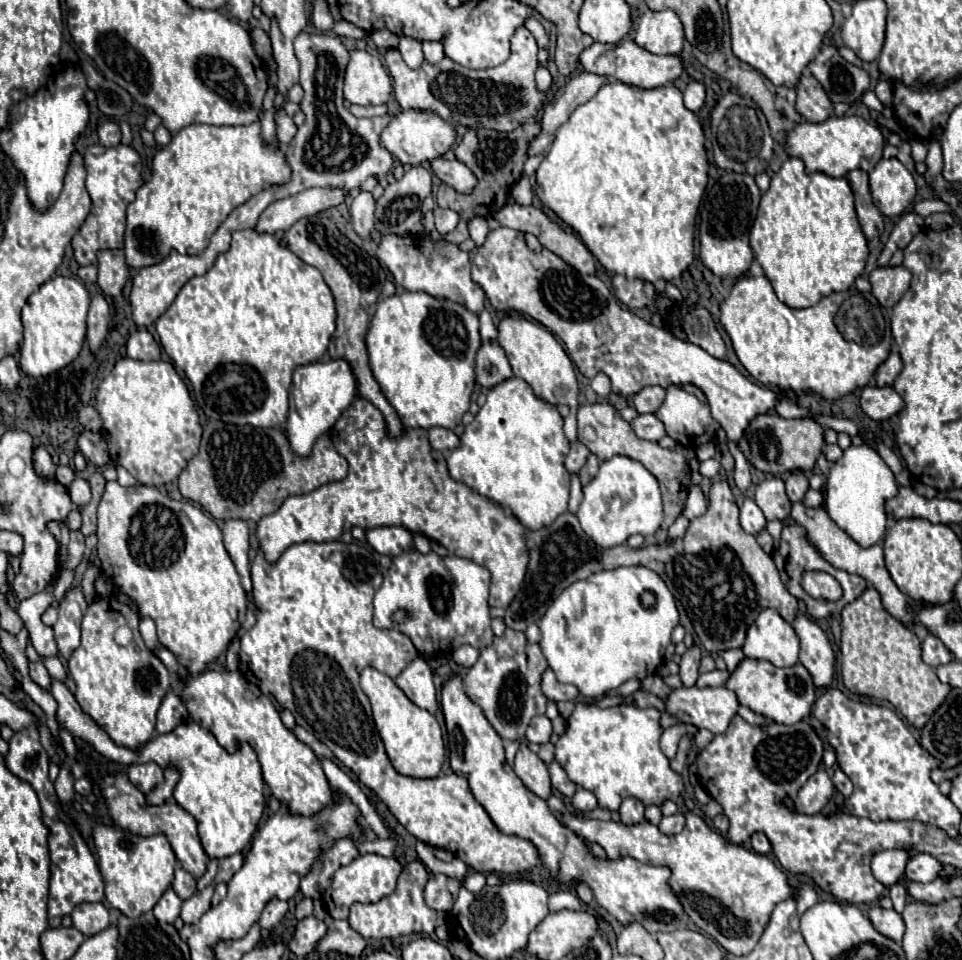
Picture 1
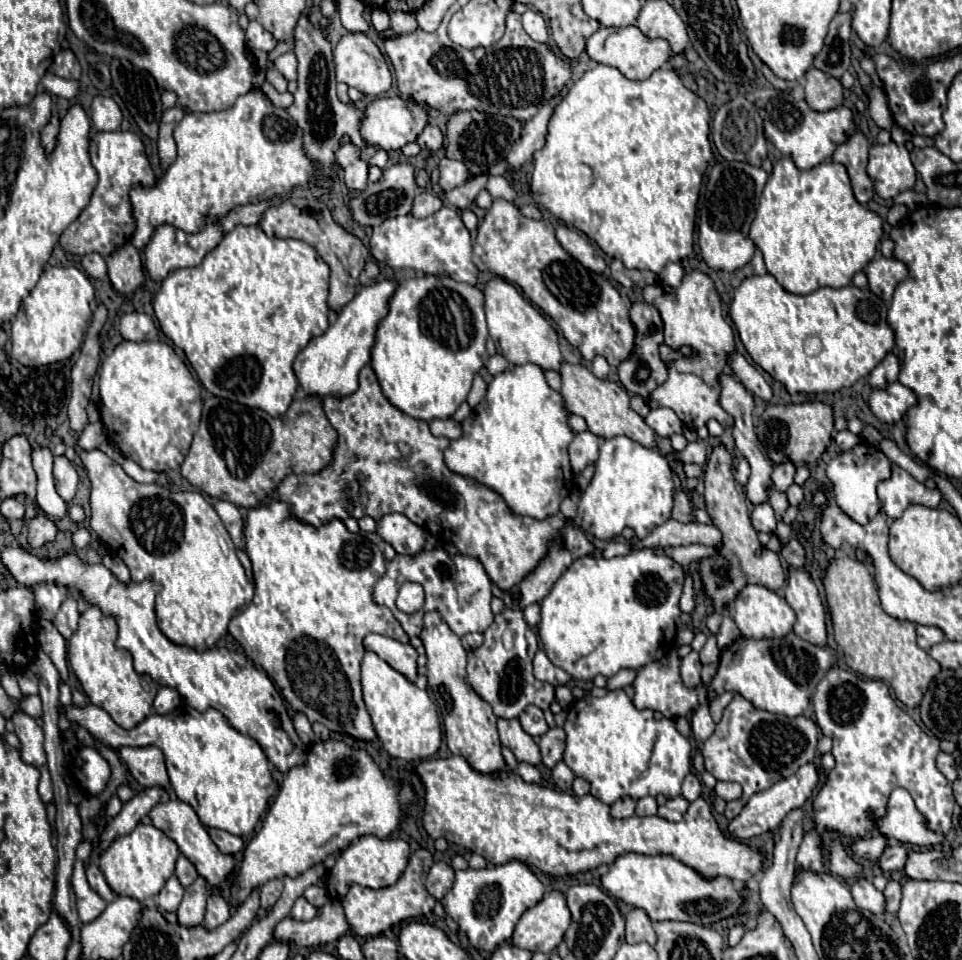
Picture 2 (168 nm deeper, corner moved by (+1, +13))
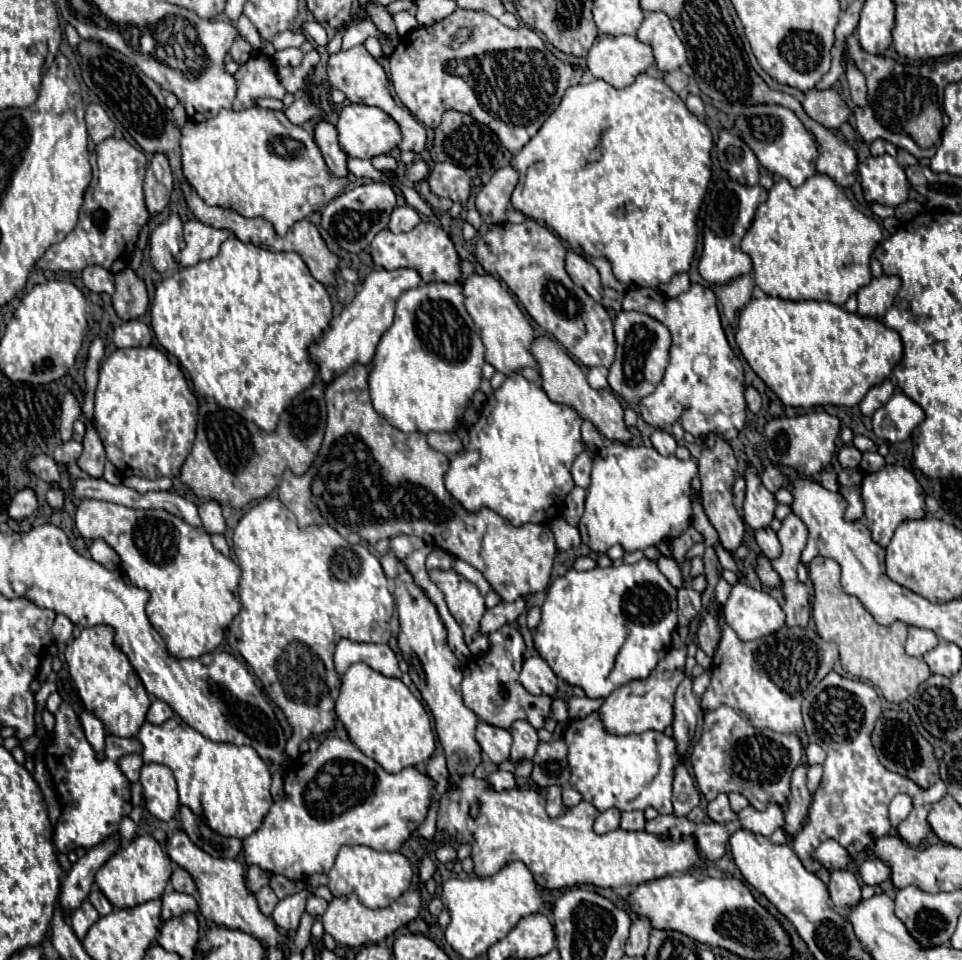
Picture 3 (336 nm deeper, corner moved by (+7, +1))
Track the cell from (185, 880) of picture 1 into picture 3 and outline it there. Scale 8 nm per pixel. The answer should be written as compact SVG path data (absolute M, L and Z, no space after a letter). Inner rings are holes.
M175 867L173 869L173 875L171 875L171 885L175 891L181 891L181 893L189 893L189 895L197 895L197 889L195 889L195 883L191 879L191 875L181 869L181 867Z

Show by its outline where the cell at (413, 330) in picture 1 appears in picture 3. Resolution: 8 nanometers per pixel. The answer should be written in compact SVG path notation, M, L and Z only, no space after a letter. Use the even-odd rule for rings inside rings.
M423 283L415 289L409 289L397 299L395 321L383 333L373 357L373 369L369 373L369 391L373 407L393 427L405 433L453 431L461 421L467 401L479 389L481 367L485 363L483 355L485 347L473 319L465 309L465 297L461 293L461 285Z

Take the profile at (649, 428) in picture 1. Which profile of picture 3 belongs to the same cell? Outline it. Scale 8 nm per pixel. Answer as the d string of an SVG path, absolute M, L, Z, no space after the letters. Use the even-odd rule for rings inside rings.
M657 429L651 433L651 443L653 447L661 453L661 455L673 455L675 449L677 449L677 443L673 439L673 435L669 431L663 431L663 429Z

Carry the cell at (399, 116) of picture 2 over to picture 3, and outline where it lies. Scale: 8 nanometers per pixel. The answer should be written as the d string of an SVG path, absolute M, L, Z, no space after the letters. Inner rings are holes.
M345 105L339 113L337 123L339 133L339 145L349 157L357 159L373 159L377 155L387 155L393 149L401 145L401 129L393 117L389 117L379 107L367 107L367 105Z

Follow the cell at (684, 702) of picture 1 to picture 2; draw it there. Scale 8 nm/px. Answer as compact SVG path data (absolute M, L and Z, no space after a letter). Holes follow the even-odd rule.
M676 647L660 660L645 665L643 669L639 669L635 681L631 683L631 689L633 689L631 701L633 701L633 705L637 709L659 711L659 713L663 713L669 719L685 717L695 707L699 707L699 705L703 705L707 701L707 689L703 685L701 687L695 687L695 689L689 689L689 687L683 685L680 676L680 658Z

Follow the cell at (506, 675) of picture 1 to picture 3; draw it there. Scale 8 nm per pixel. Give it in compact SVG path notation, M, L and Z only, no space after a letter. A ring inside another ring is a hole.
M503 625L495 635L489 635L489 651L483 657L473 657L463 665L461 693L465 705L477 713L477 717L489 725L509 729L513 721L529 721L535 729L543 727L543 721L551 713L551 697L531 695L517 681L517 673L525 661L525 641L517 627Z

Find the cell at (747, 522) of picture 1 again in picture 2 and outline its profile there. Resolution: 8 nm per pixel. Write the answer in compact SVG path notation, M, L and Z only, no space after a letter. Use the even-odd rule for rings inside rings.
M763 503L763 505L755 505L753 507L753 513L751 513L751 523L757 531L765 531L765 533L775 533L775 527L777 527L777 519L773 515L773 509L769 503Z

